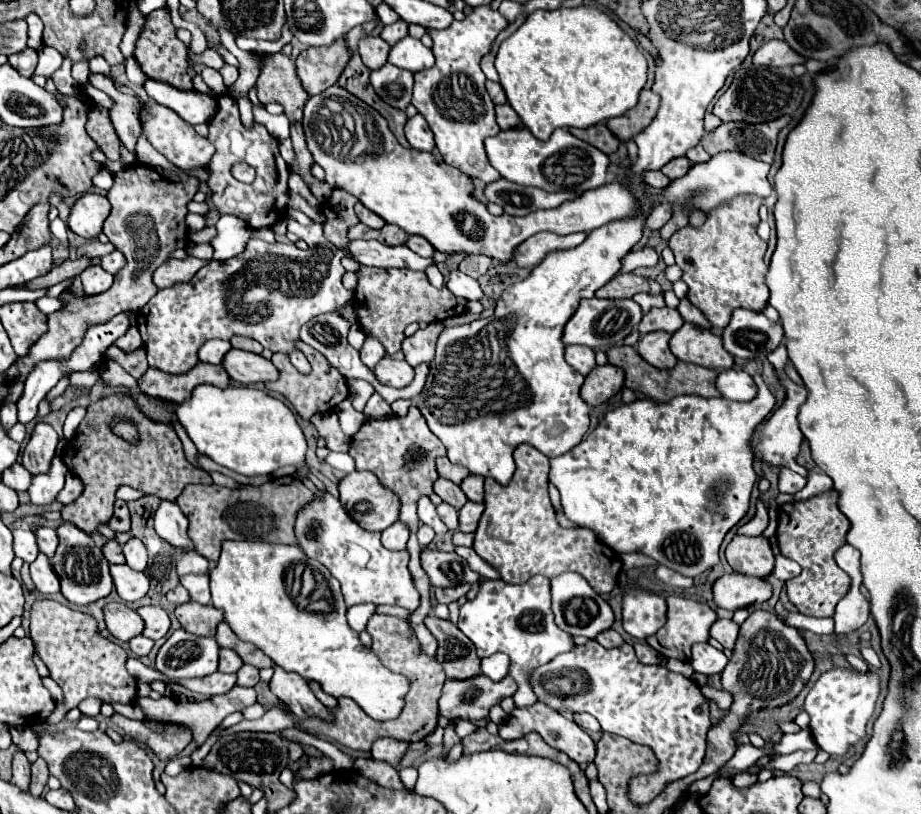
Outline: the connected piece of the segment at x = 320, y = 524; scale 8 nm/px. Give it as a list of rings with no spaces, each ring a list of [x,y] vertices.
[[[323,493],[321,499],[315,497],[311,505],[299,511],[295,523],[295,535],[299,547],[311,557],[325,565],[331,575],[341,583],[347,607],[359,603],[375,605],[401,605],[415,611],[419,607],[419,591],[413,585],[413,577],[407,569],[407,551],[389,551],[381,545],[381,533],[369,533],[361,529],[343,509],[337,497]]]

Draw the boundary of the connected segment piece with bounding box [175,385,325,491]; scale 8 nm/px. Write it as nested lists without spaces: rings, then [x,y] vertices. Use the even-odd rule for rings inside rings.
[[[197,385],[191,397],[177,405],[175,417],[195,443],[197,453],[213,459],[217,465],[241,475],[269,475],[279,467],[294,465],[297,470],[307,471],[308,478],[320,491],[325,490],[306,463],[307,443],[293,411],[265,391],[253,387],[221,389],[215,385]]]

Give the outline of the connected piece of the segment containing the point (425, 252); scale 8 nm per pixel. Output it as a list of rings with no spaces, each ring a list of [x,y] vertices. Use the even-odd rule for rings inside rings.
[[[411,235],[411,237],[405,241],[405,245],[407,245],[411,251],[415,251],[417,255],[421,255],[421,257],[433,257],[433,253],[435,253],[433,245],[425,243],[425,237],[413,237],[413,235]]]

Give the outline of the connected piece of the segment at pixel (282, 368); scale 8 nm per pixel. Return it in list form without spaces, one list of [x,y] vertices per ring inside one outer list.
[[[297,341],[297,349],[311,361],[311,373],[309,373],[309,375],[301,375],[301,373],[291,365],[291,361],[289,361],[289,357],[287,357],[285,353],[273,353],[271,361],[273,361],[273,365],[275,365],[277,371],[279,371],[279,379],[273,381],[273,383],[267,383],[265,387],[267,387],[269,391],[281,393],[281,395],[295,407],[295,411],[299,413],[299,417],[311,419],[319,409],[335,409],[345,397],[349,397],[349,389],[347,389],[345,377],[341,377],[341,375],[337,373],[337,369],[329,367],[329,363],[325,361],[325,357],[323,357],[319,351],[315,351],[313,347],[309,347],[309,345],[303,343],[303,341]]]

